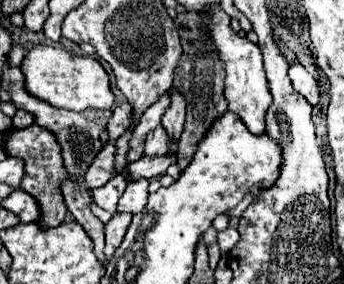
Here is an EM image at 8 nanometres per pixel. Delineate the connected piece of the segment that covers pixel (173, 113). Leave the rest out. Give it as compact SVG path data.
M172 87L168 91L168 95L170 95L170 105L168 105L166 113L162 115L162 127L166 127L166 131L174 137L174 141L178 141L180 131L184 131L186 99L184 99L184 95L180 95L180 91L176 91L176 87Z

